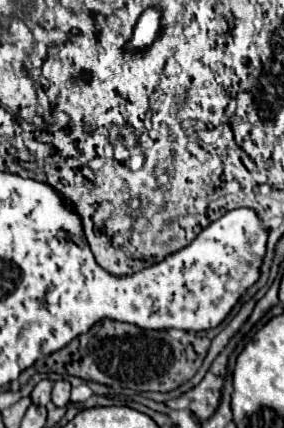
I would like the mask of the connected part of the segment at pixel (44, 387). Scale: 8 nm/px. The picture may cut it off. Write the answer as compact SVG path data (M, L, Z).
M49 379L39 381L39 383L35 385L33 393L31 393L31 401L33 401L35 405L45 407L45 405L51 401L51 389L53 389L53 383L51 383Z

